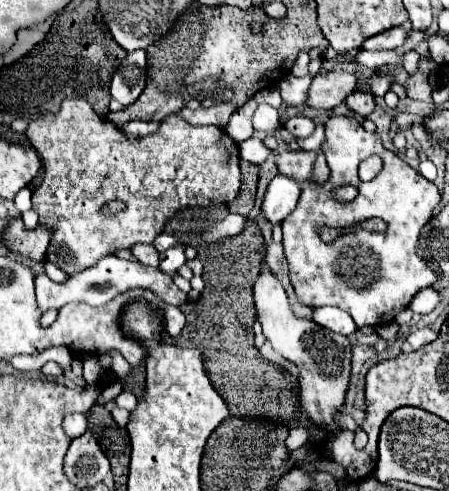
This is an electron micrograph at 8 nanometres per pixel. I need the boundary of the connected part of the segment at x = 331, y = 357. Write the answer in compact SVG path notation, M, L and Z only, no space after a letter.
M263 266L255 280L255 308L257 318L263 324L265 338L273 344L273 348L287 360L295 362L299 368L299 398L301 408L307 418L319 428L327 428L329 432L341 430L335 422L335 416L345 408L345 396L349 388L351 376L351 342L347 336L331 332L313 320L297 318L291 312L287 294L277 280L277 276Z

